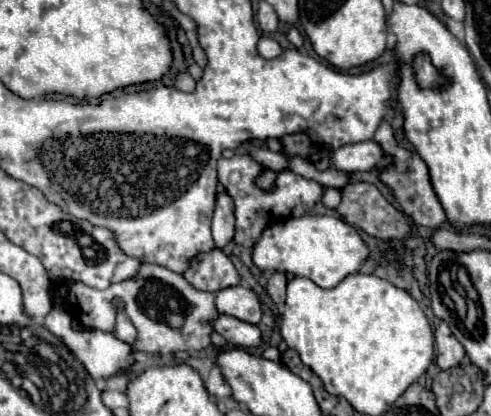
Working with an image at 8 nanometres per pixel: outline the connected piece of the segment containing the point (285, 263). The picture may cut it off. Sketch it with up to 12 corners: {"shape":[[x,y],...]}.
{"shape":[[334,216],[274,222],[254,244],[262,272],[334,288],[366,260]]}

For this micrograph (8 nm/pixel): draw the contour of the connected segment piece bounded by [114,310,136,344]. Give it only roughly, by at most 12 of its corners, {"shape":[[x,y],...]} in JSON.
{"shape":[[118,312],[114,334],[120,340],[132,344],[136,328],[132,322]]}

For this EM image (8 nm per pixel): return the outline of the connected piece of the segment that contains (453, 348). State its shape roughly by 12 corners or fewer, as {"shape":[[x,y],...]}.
{"shape":[[446,322],[436,326],[436,364],[440,370],[458,366],[464,346]]}

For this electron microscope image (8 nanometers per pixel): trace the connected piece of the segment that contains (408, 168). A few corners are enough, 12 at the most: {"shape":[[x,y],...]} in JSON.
{"shape":[[392,126],[374,140],[394,156],[380,178],[418,226],[440,228],[446,212],[426,162],[396,144]]}

